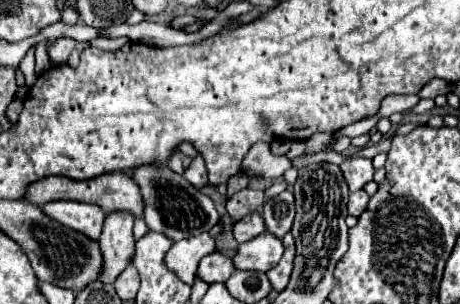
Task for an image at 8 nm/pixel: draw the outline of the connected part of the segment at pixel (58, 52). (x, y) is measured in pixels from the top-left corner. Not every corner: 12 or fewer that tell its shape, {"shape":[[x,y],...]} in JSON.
{"shape":[[55,39],[47,47],[51,65],[67,63],[73,39]]}

